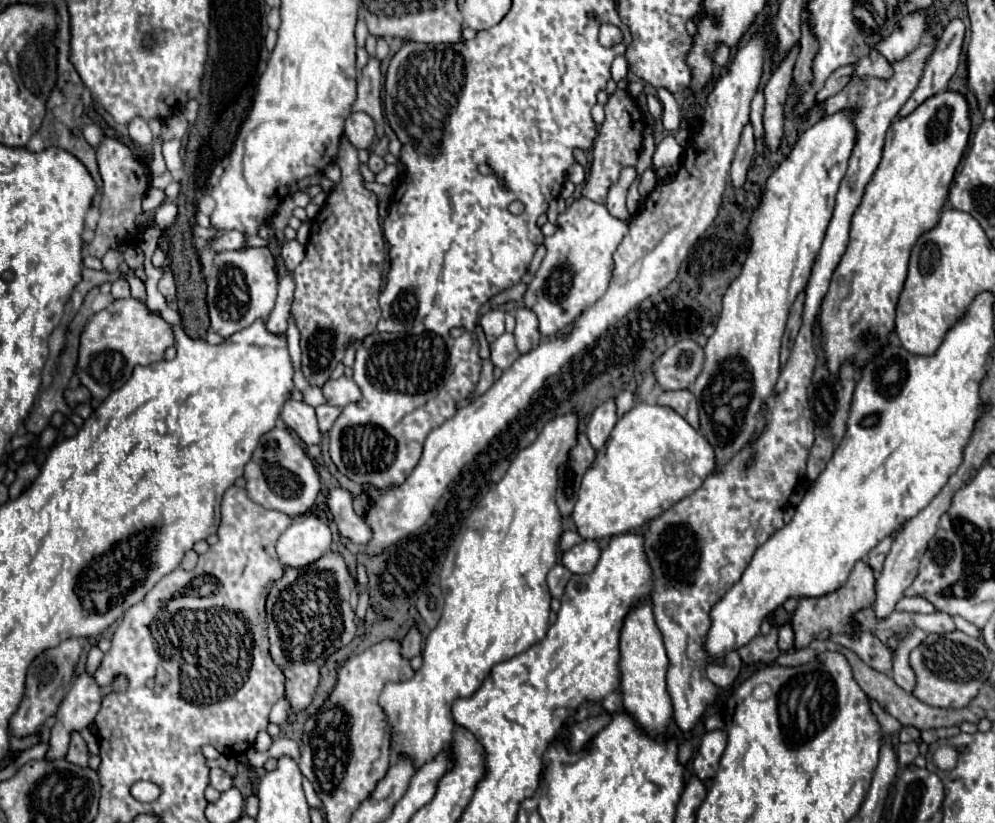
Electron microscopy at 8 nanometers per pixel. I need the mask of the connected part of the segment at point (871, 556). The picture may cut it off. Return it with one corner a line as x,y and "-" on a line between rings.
886,537
868,553
868,565
872,567
872,571
878,573
882,569
882,563
886,559
886,553
890,551
890,545
892,545
892,537

